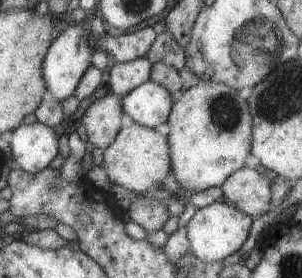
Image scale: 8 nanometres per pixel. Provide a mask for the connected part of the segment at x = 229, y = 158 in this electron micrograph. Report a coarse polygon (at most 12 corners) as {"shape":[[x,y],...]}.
{"shape":[[212,81],[167,118],[171,178],[220,186],[251,153],[248,100]]}

